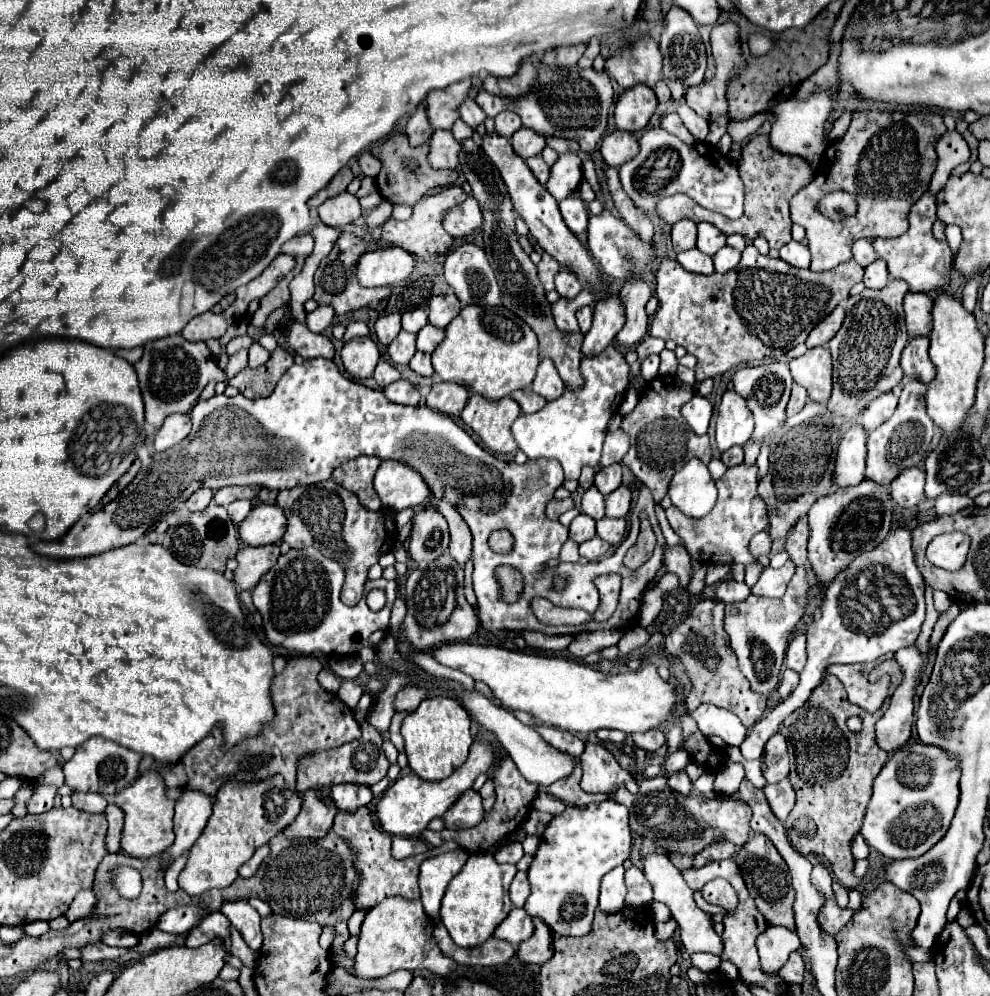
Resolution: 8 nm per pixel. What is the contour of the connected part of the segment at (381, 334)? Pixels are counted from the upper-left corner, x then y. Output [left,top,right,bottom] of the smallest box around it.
[374,313,400,345]

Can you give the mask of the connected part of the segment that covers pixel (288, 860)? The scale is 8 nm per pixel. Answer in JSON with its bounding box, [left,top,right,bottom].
[198,831,356,969]

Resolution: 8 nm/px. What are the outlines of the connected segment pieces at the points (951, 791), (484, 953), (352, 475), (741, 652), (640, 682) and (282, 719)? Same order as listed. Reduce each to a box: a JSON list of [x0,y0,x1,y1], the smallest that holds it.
[[860,743,960,859],[434,921,516,967],[332,457,382,511],[724,567,810,695],[430,643,676,733],[158,657,360,797]]

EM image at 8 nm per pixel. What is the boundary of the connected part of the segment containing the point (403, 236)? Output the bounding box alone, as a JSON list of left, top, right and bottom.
[382,185,468,257]

